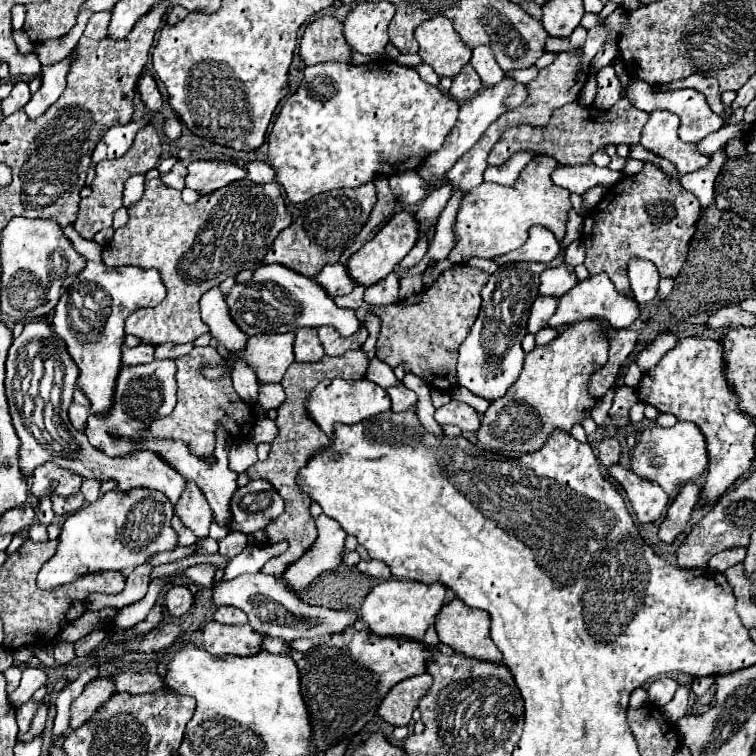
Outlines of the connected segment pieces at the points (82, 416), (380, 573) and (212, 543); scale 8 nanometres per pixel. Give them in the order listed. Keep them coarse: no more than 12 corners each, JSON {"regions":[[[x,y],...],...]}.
{"regions":[[[71,403],[69,421],[77,431],[85,429],[89,407]],[[359,561],[357,569],[375,579],[391,579],[381,561]],[[199,539],[193,555],[213,555],[219,541]]]}

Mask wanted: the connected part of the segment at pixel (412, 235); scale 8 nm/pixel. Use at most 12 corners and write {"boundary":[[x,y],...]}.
{"boundary":[[399,211],[347,261],[369,287],[413,249],[419,227]]}

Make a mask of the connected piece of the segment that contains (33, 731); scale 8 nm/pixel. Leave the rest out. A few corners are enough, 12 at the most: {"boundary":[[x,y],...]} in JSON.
{"boundary":[[47,705],[35,713],[29,733],[23,741],[33,739],[45,729]]}

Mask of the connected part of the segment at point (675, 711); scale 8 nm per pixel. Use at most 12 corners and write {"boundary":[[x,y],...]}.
{"boundary":[[679,685],[673,701],[661,709],[669,723],[687,711],[689,685]]}

